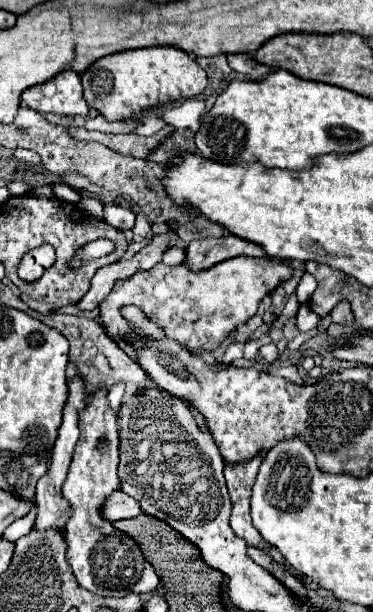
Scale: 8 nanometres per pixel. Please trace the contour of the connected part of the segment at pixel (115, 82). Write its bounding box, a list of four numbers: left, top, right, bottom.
[80,46,208,122]

